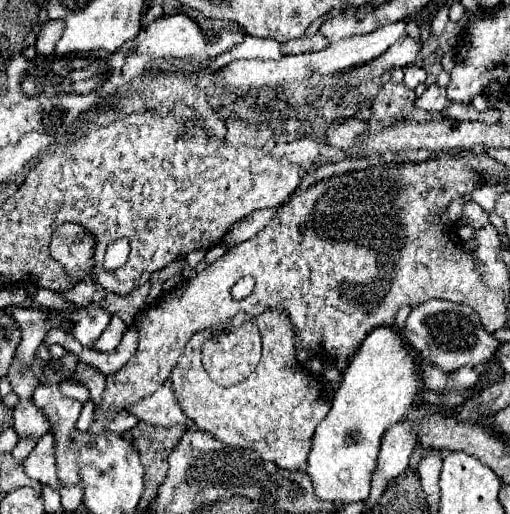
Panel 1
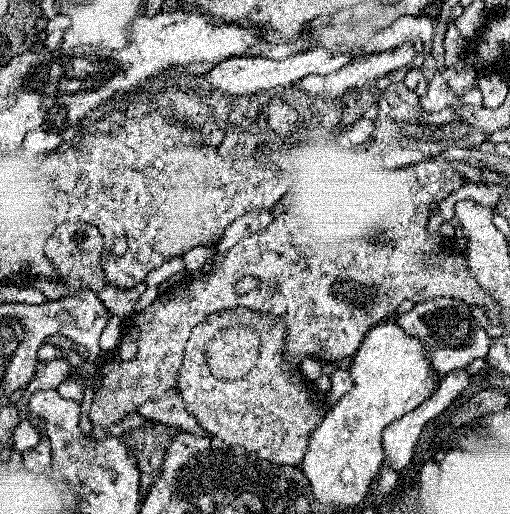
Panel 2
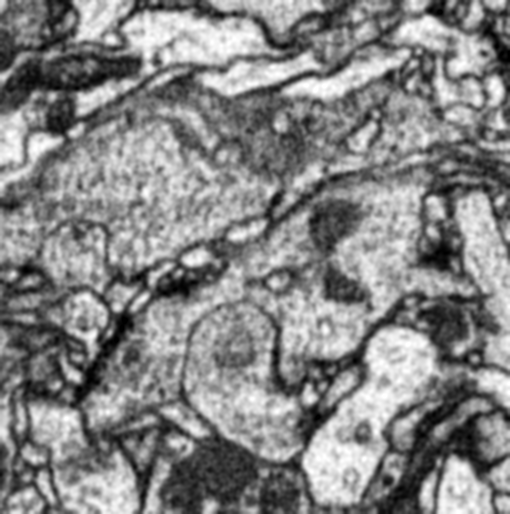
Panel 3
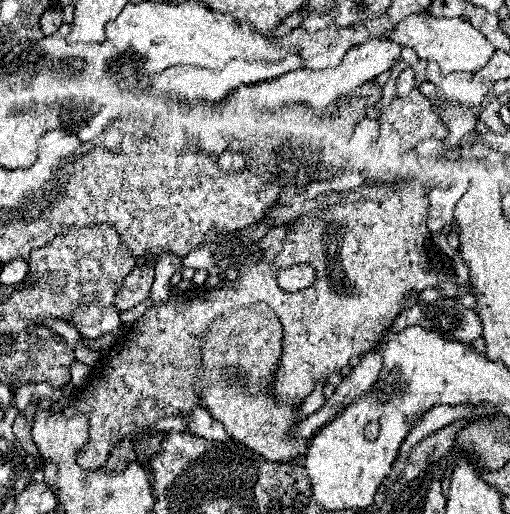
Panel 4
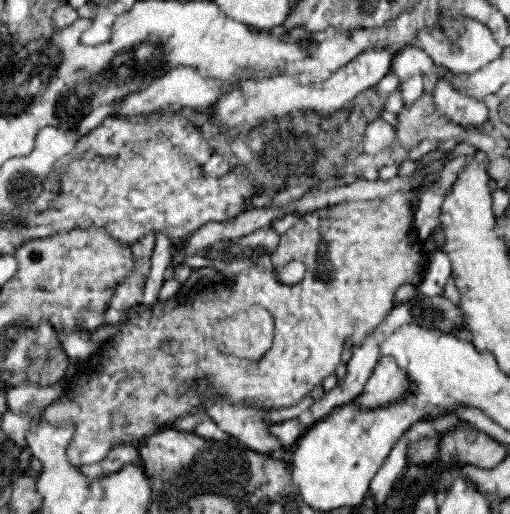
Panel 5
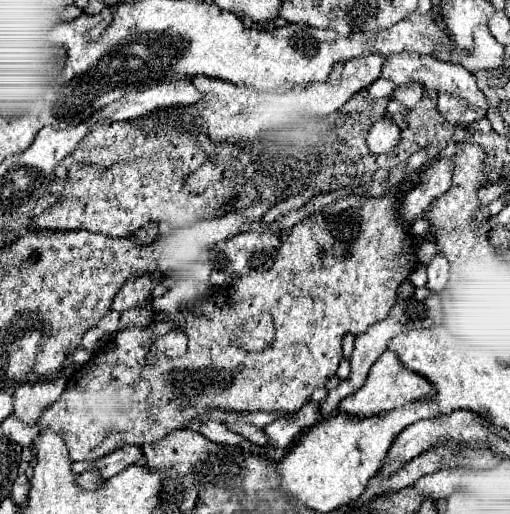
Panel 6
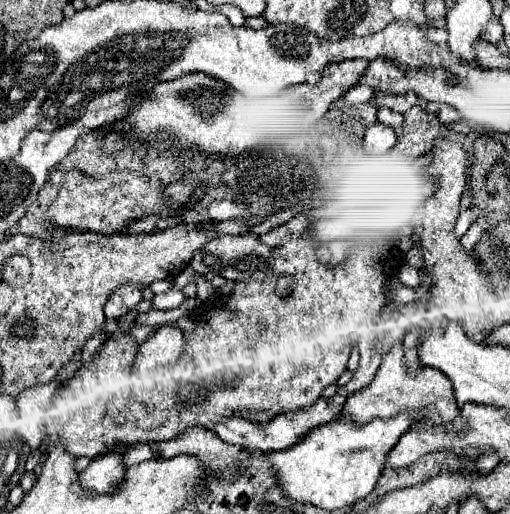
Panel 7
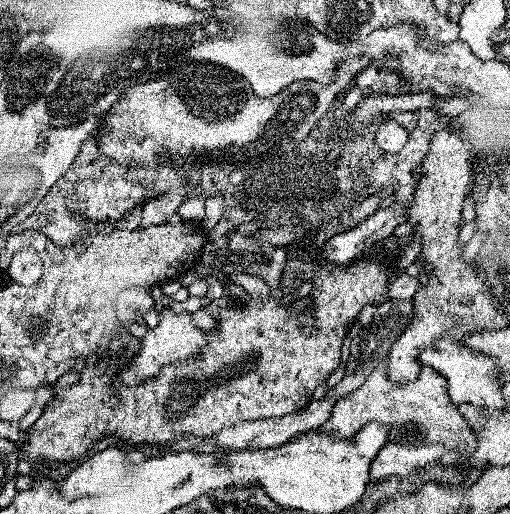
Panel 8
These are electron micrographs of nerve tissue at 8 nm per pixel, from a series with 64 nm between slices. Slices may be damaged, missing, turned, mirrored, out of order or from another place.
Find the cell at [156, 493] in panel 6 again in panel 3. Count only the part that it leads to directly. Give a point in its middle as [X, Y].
[104, 490]

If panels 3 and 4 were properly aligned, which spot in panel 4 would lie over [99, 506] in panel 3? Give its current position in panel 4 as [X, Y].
[107, 507]

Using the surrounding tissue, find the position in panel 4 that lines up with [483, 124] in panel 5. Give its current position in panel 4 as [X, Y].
[475, 123]

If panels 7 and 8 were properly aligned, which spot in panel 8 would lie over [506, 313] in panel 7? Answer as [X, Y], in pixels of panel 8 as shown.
[498, 320]

